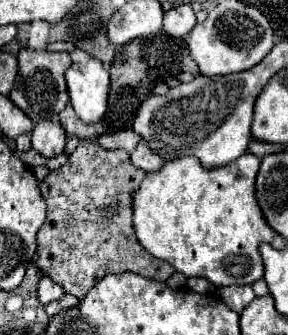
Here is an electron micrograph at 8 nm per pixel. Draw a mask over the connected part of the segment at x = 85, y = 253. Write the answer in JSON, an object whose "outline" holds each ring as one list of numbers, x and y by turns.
{"outline":[[81,140,71,152,67,164,51,170,41,186,41,194,47,204,47,220,37,232,37,266,39,270,57,282,65,292,83,298,91,288,95,278,103,278,107,272,135,272,141,276,151,276,153,280,167,280,175,268,151,256,137,240,133,232,133,212,131,196,141,184,145,172,139,172,129,160,125,150,105,150,95,140]]}

